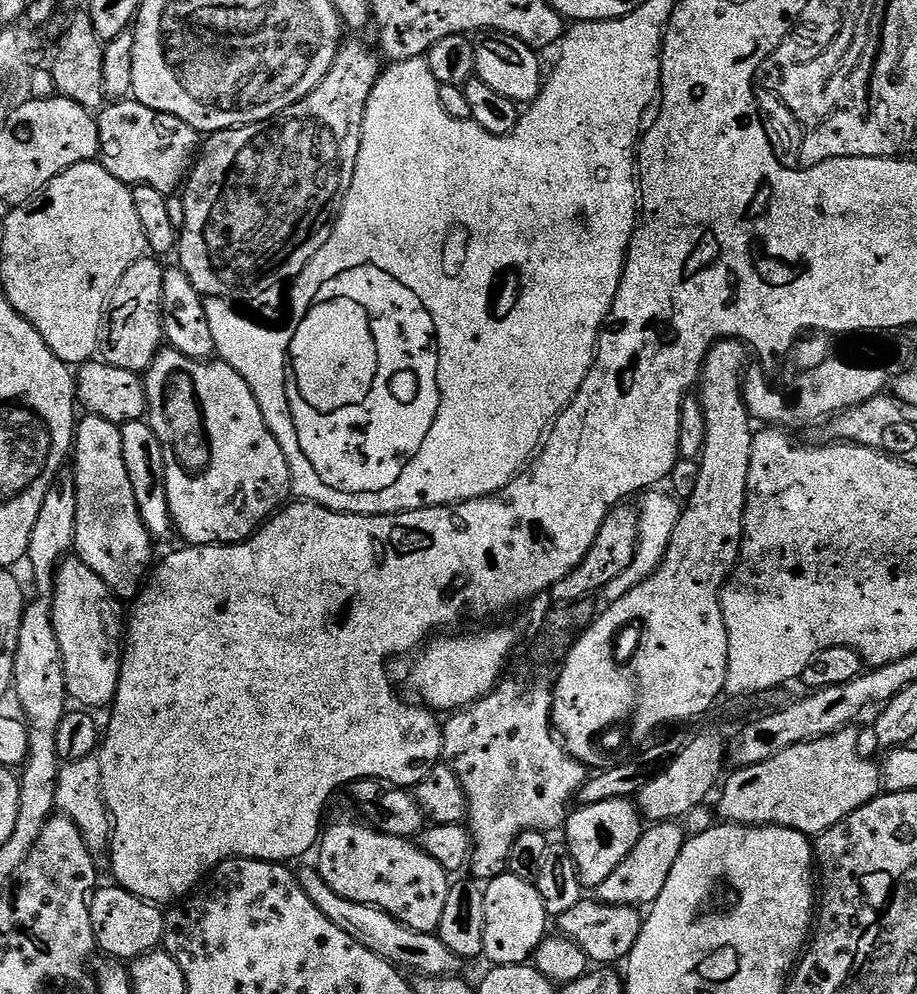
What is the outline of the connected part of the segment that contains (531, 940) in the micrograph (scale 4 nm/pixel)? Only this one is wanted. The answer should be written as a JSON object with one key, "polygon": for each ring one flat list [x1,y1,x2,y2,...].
{"polygon":[[511,874,496,876,484,888,486,902,486,934,484,935,485,961,489,965,527,964,535,957,538,946,549,935,550,917,542,906,542,894,535,883]]}

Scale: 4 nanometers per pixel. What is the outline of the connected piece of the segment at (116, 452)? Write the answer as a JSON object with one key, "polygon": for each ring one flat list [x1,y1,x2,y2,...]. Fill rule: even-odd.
{"polygon":[[85,415,76,425,74,437,74,471,78,514,76,515,75,555,121,602,135,601,140,595,153,567,154,538,142,522,130,474,126,474,126,458,122,458,121,425,101,416],[149,567,149,568,148,568]]}

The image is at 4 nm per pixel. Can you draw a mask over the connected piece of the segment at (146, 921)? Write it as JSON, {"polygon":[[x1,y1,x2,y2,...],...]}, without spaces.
{"polygon":[[100,886,92,893,90,922,94,926,97,949,120,962,131,962,137,956,159,949,164,938,165,913,141,896,119,886,111,887]]}

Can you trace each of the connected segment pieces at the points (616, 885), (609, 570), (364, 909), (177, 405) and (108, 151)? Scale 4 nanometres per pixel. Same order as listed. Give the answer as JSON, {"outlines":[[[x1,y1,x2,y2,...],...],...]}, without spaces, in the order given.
{"outlines":[[[676,822,667,824,652,824,645,827,644,833,638,838,638,846,622,858,622,863,613,870,594,890,595,899,604,904,614,906,630,906,639,909,640,904,651,906,662,894,666,886,666,878,670,878,670,870,674,870,674,862,678,862,678,854,682,854,686,833,680,829,681,825]],[[624,506,613,508,608,513,606,522,602,522,602,530,598,538,594,538,594,546,590,546,584,561,574,566,574,570,570,570,570,574,566,574,562,582,550,589,550,597,552,596,553,600,551,603,556,606,575,604,578,600,595,597,595,592,596,595,603,593,604,588,610,586,610,582,614,582,614,578,618,578,618,574,622,574,622,570,629,568,636,559,637,539,637,517,633,513,631,516]],[[319,867,299,869,298,879,302,890,306,890,306,898,338,926,345,934,350,934,354,942,366,946,374,954,378,954,382,959,389,960,401,970,416,972,420,976,451,976,459,973,462,964,461,957,455,956,446,946,446,942,440,940,439,935,431,932,419,932,410,926,406,926,400,920,394,919,386,910,366,906,362,902,350,902,350,898,342,898,342,894,334,894,330,886,326,886,326,878,322,878]],[[164,346,142,379,148,395,146,420,158,434,166,458,166,494,175,531,180,531,192,546,241,544,251,538,289,499,292,475,286,454,282,454,282,446,266,426,242,374,223,362,186,358,186,354]],[[120,98,99,109,96,125,100,139,98,160,104,169,126,185,145,184,165,194,175,193,183,185,200,146,195,128,174,114,150,110,150,106,142,106,134,98]]]}

